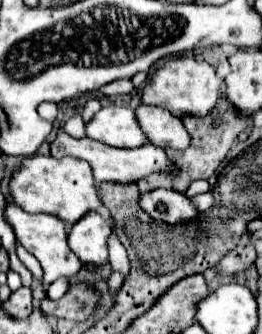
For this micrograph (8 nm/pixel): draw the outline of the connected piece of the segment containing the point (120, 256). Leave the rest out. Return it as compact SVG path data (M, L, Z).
M111 224L111 236L109 236L109 260L111 260L111 266L113 270L119 270L123 274L129 272L129 260L127 260L127 252L125 252L125 246L117 240L117 234L115 234L115 226Z

